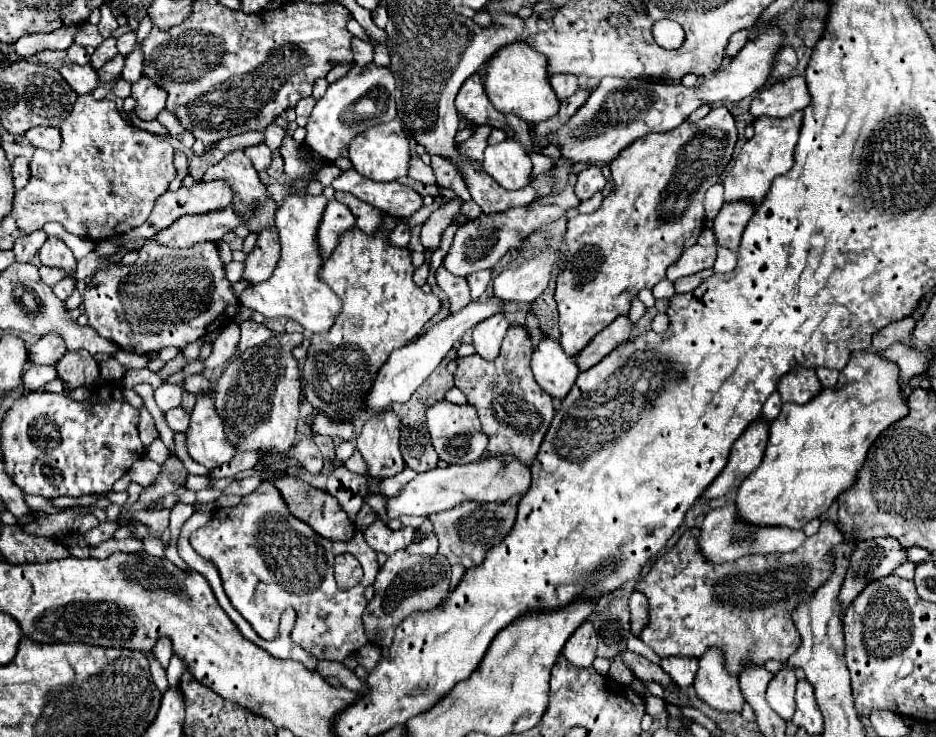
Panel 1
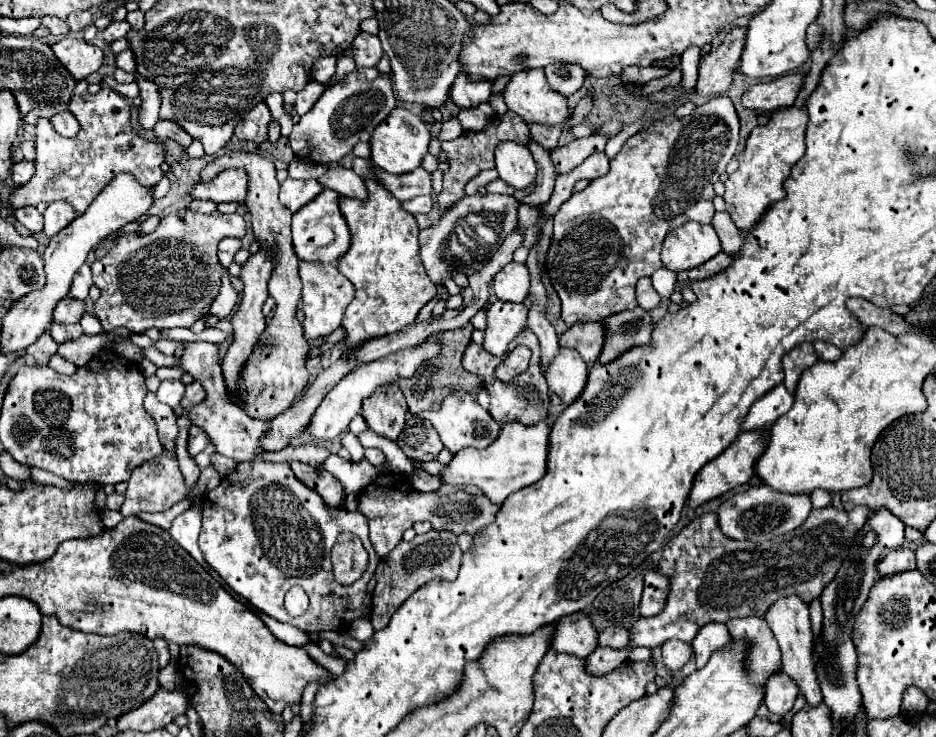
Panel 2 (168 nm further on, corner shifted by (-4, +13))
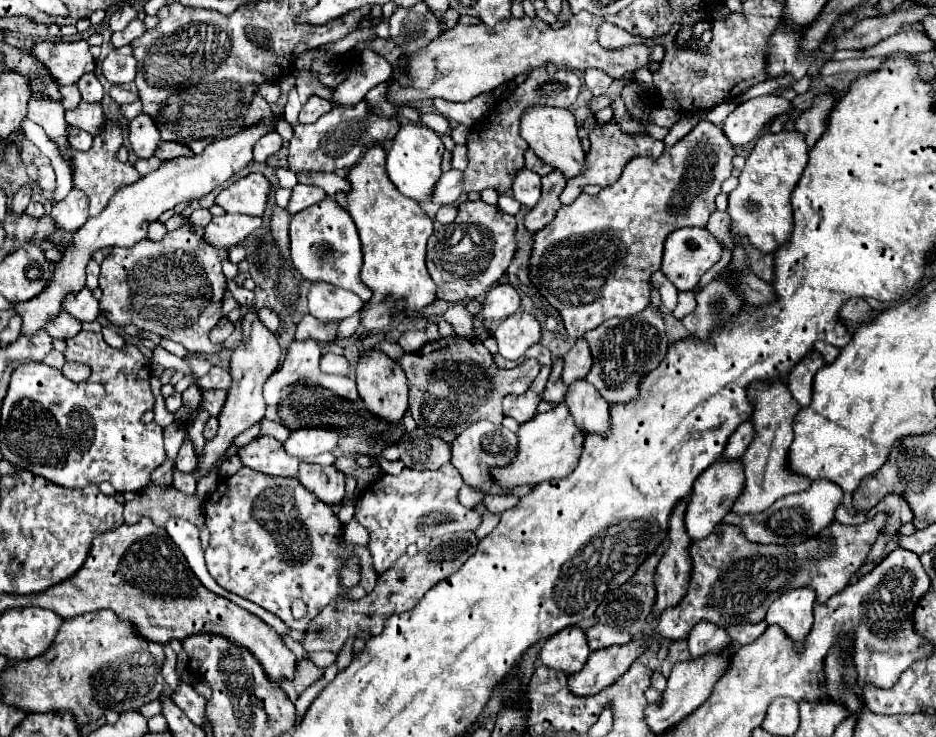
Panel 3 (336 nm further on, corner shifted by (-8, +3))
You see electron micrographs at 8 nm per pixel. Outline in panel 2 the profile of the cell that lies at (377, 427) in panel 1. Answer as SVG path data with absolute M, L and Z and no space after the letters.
M387 384L363 400L361 414L373 432L397 440L405 426L407 402L397 384Z

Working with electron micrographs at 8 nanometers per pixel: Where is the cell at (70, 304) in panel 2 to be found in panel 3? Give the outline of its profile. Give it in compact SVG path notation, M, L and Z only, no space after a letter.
M83 288L79 294L69 294L61 308L79 322L93 322L99 316L99 302L87 288Z

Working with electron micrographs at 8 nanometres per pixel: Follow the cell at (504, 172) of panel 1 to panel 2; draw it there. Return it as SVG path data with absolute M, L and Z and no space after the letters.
M503 142L495 150L495 164L499 178L515 190L525 190L535 182L537 164L527 146L515 142Z

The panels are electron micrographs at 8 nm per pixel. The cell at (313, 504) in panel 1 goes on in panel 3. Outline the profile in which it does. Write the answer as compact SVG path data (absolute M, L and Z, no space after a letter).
M301 464L299 482L329 506L339 506L345 496L345 476L335 466Z

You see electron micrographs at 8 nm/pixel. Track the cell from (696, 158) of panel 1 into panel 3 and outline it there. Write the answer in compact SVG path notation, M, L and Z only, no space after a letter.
M699 120L697 126L675 146L665 150L665 154L659 158L631 158L621 178L593 196L591 204L587 204L587 194L581 194L571 206L563 206L555 220L533 236L529 276L539 294L559 310L571 338L579 340L587 330L595 330L613 316L629 318L649 306L651 276L661 270L667 236L685 226L707 226L709 216L715 212L715 196L721 192L719 186L731 176L733 158L735 150L723 130L709 120Z

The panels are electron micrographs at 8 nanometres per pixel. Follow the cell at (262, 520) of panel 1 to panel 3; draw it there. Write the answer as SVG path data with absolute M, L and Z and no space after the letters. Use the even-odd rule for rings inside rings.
M241 468L235 476L223 478L217 490L207 498L205 520L211 532L211 542L205 550L205 562L213 580L221 588L241 598L247 598L253 604L265 608L267 612L279 616L291 630L307 632L307 626L311 624L311 620L335 596L341 594L343 588L339 588L337 574L349 554L355 554L361 558L363 572L361 572L359 586L347 590L347 596L351 600L359 600L359 598L365 598L375 588L377 574L375 574L375 568L371 566L371 550L367 550L367 546L343 544L345 524L337 518L331 506L327 506L325 502L319 502L319 498L315 498L315 494L311 494L297 478L269 476L269 474L255 472L251 468ZM295 598L303 598L309 608L303 620L293 620L291 616L291 602Z

